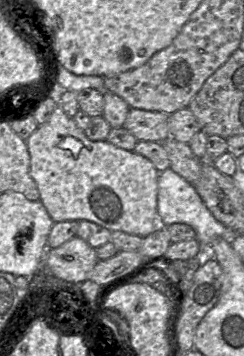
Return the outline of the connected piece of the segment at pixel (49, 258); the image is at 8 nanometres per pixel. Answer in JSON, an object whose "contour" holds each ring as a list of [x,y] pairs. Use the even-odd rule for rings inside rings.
{"contour":[[[78,236],[62,245],[47,249],[43,265],[56,277],[67,282],[81,283],[98,262],[96,248]]]}

